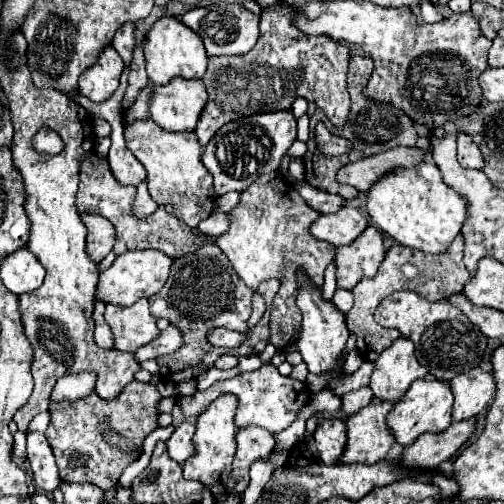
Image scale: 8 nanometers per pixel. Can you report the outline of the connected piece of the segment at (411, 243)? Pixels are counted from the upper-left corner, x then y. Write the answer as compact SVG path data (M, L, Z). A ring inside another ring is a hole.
M431 160L411 170L397 170L387 174L369 190L367 198L367 212L377 228L387 232L399 244L427 254L447 252L449 244L463 230L467 210L469 206L465 196L453 192L453 188L441 180L441 170Z

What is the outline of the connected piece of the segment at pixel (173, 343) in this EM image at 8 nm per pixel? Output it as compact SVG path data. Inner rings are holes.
M169 324L153 342L141 346L135 352L135 358L139 362L143 362L149 358L159 358L159 356L165 356L169 352L175 352L177 348L181 348L181 330L173 328L173 324Z

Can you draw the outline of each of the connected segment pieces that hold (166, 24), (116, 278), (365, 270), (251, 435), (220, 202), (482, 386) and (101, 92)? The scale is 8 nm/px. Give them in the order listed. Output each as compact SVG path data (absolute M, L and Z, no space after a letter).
M175 16L159 18L147 32L147 42L145 42L147 74L149 74L149 80L153 80L157 86L165 86L169 84L169 80L177 76L201 78L203 72L207 70L207 58L209 56L203 48L201 38Z
M141 250L141 252L125 252L115 258L109 270L99 274L99 284L97 284L97 298L107 302L107 304L119 304L119 306L133 306L141 298L149 298L157 294L163 286L165 280L169 278L169 270L173 266L175 258L165 256L165 252L157 250Z
M367 226L355 242L337 248L337 286L353 288L363 276L373 278L385 252L381 232L375 226Z
M247 426L237 432L237 452L233 460L233 470L227 482L229 494L239 494L249 484L249 468L255 460L265 458L275 448L275 436L265 428Z
M229 192L225 196L219 196L213 212L231 212L235 208L235 204L239 204L239 198L241 198L241 192Z
M473 368L463 376L455 376L451 380L455 404L453 404L453 420L467 420L489 408L493 396L497 392L497 384L491 372L483 372L481 368Z
M107 46L91 68L87 68L79 78L79 92L93 102L105 102L113 96L119 86L119 76L123 72L123 60L113 46Z

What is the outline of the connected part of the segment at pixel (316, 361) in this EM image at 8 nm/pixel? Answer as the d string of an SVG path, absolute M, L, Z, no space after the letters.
M303 268L297 270L297 306L303 314L303 332L297 340L297 350L303 356L308 371L313 374L325 374L337 370L337 358L345 348L349 338L349 328L345 322L345 314L333 304L333 300L323 298L323 286L315 286Z

